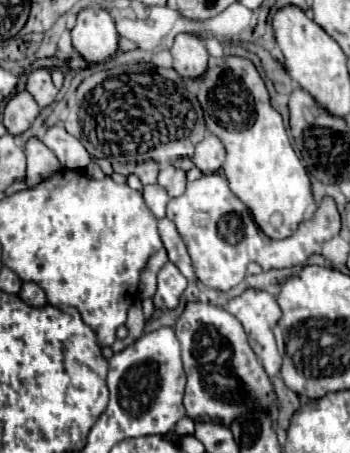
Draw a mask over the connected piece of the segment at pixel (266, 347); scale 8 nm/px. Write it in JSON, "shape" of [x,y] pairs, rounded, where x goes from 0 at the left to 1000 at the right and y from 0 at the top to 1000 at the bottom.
{"shape":[[[706,638],[694,651],[654,664],[654,691],[689,709],[711,744],[711,762],[746,792],[757,819],[769,828],[797,823],[803,784],[791,775],[786,744],[774,731],[791,713],[791,700],[803,700],[803,682],[786,664],[786,651]]]}

